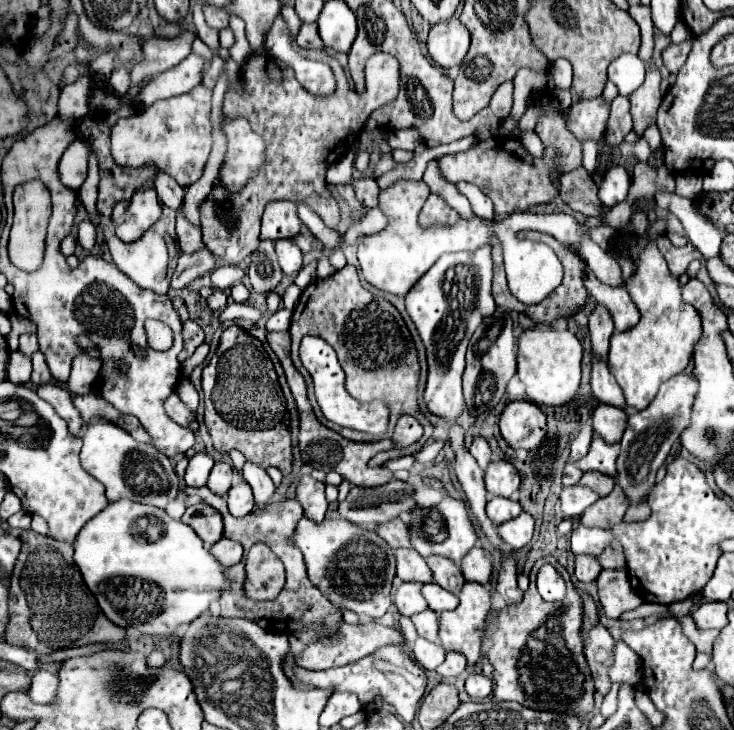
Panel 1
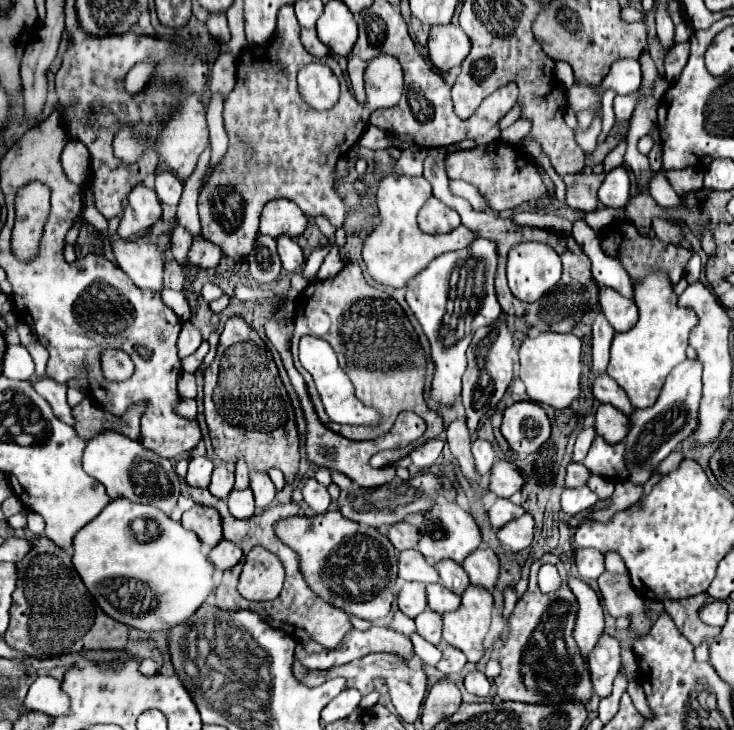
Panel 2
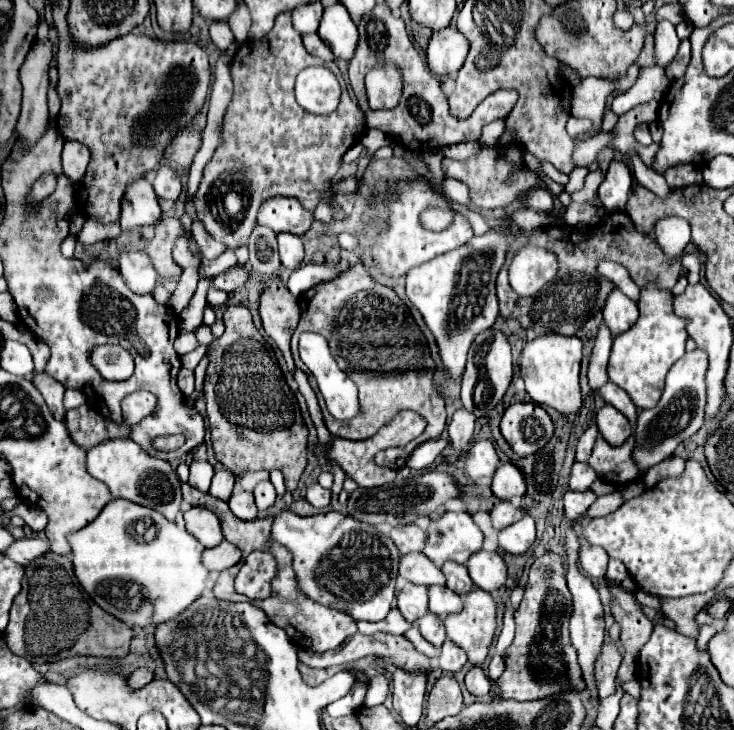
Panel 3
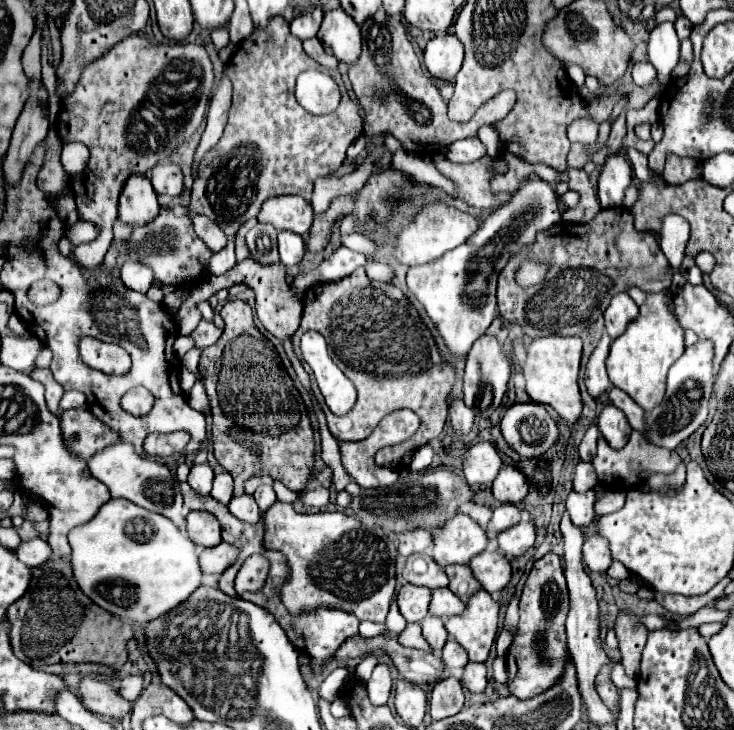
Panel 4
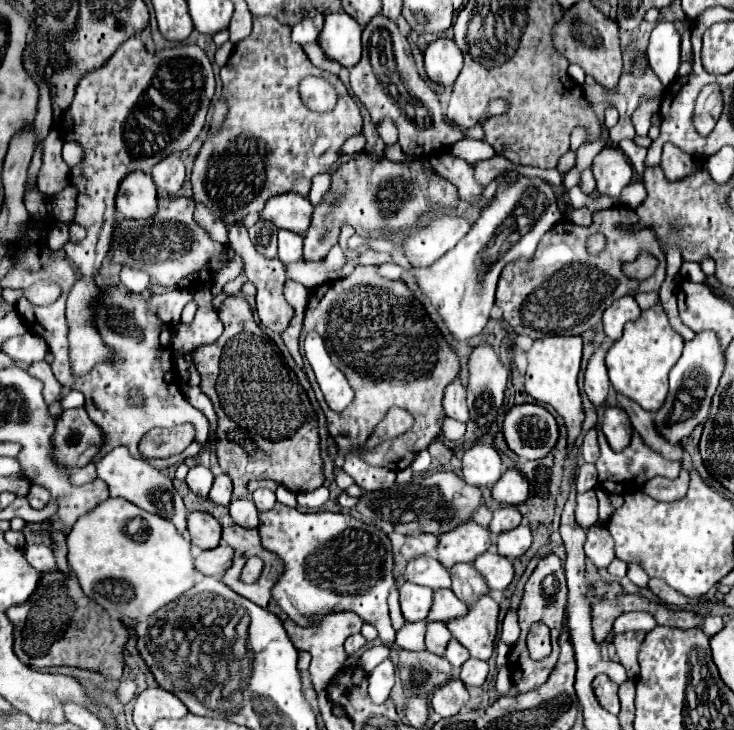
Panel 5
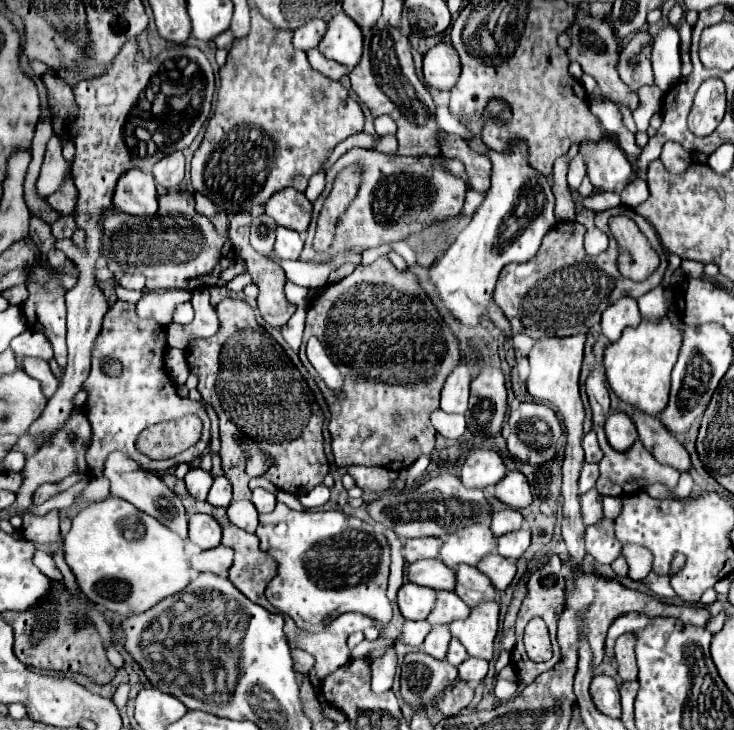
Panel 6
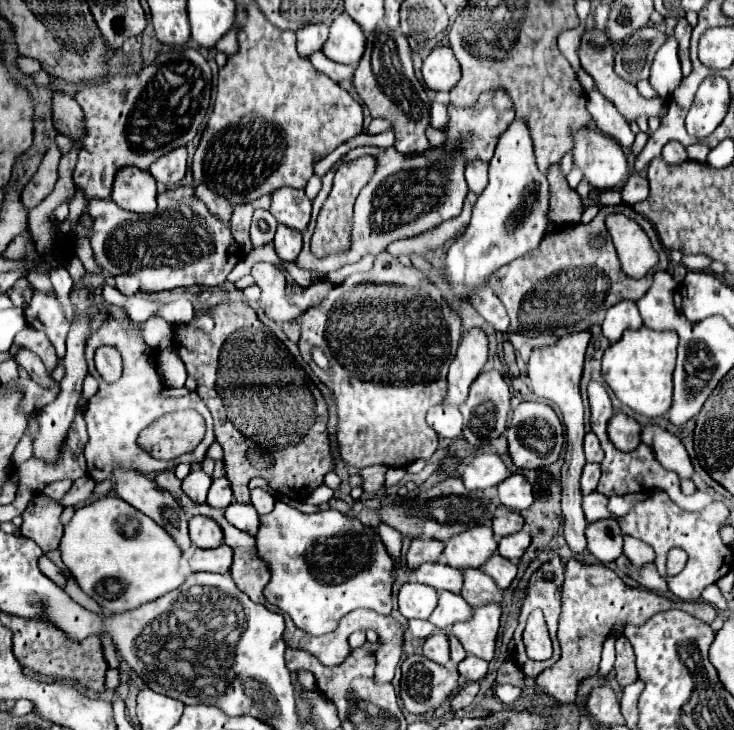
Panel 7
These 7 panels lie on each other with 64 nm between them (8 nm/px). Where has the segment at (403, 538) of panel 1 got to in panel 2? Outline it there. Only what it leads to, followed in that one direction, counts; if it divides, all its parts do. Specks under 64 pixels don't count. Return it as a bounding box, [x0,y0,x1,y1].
[386,522,418,550]

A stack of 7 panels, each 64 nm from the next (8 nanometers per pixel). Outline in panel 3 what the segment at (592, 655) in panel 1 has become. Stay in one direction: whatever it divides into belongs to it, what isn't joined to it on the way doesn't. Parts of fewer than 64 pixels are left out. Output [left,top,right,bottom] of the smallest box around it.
[594,640,622,698]

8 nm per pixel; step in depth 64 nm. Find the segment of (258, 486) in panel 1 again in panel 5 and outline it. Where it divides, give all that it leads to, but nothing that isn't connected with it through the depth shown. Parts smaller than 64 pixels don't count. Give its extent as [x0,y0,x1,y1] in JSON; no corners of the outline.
[252,488,276,512]

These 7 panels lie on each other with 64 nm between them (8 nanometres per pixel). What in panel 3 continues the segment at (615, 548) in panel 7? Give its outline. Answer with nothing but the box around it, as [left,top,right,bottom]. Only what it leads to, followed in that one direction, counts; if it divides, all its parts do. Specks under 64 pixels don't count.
[578,542,608,578]

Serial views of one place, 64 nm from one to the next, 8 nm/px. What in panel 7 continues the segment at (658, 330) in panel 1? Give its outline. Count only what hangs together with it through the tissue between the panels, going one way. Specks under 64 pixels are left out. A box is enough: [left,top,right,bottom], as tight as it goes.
[602,326,678,418]

